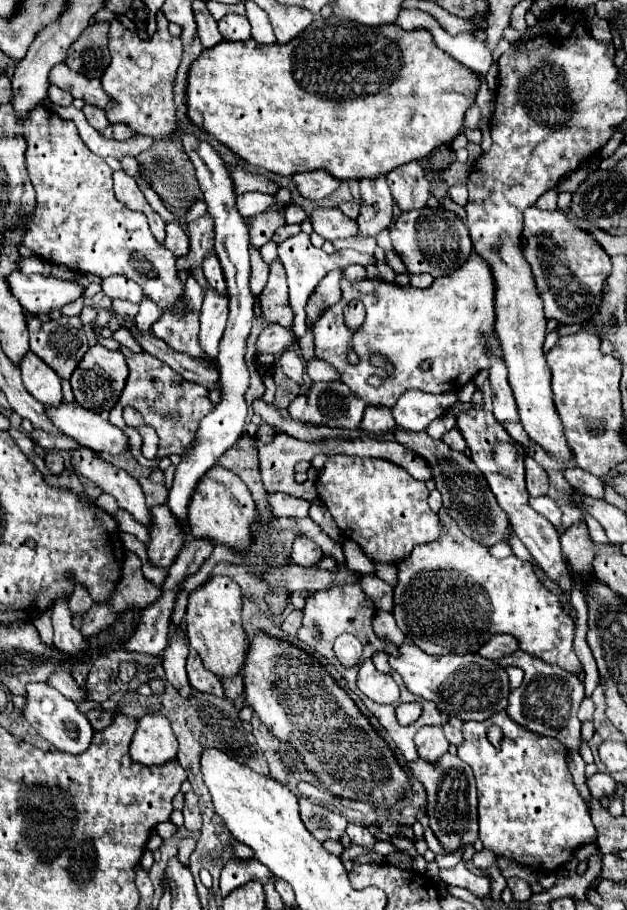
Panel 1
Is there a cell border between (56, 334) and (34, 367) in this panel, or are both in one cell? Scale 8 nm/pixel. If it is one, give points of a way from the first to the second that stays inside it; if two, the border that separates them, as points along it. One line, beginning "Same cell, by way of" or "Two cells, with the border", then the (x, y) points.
Two cells, with the border (30, 350), (49, 365), (62, 380)

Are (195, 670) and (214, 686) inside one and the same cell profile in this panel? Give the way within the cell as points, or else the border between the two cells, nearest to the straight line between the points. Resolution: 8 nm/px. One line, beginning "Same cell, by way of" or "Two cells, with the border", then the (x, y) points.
Same cell, by way of (206, 675)

